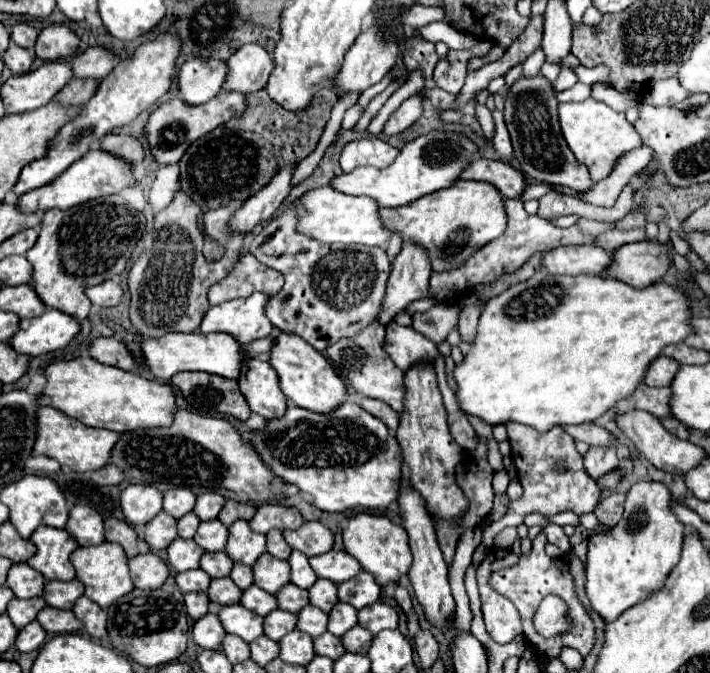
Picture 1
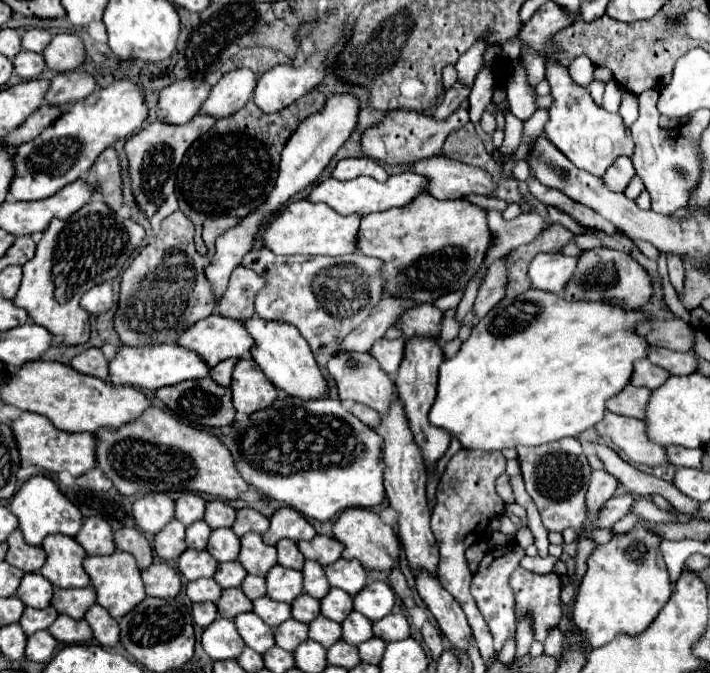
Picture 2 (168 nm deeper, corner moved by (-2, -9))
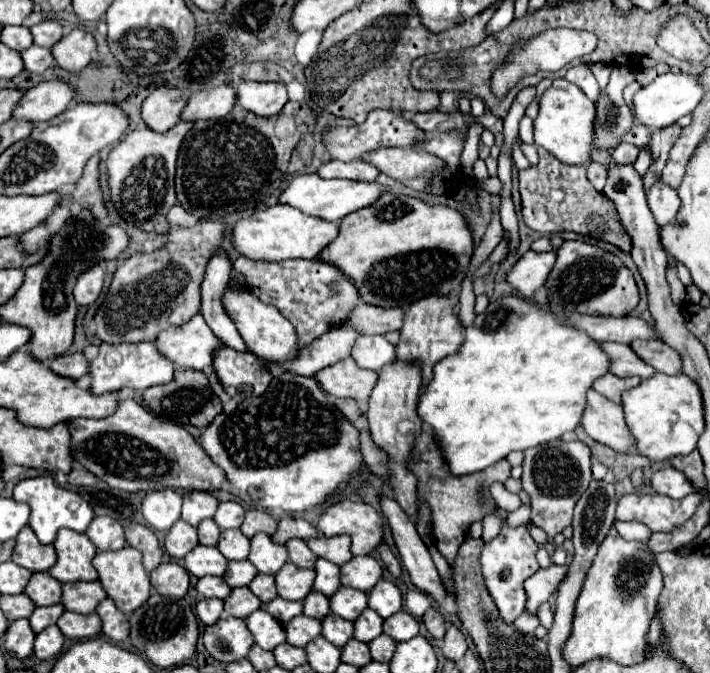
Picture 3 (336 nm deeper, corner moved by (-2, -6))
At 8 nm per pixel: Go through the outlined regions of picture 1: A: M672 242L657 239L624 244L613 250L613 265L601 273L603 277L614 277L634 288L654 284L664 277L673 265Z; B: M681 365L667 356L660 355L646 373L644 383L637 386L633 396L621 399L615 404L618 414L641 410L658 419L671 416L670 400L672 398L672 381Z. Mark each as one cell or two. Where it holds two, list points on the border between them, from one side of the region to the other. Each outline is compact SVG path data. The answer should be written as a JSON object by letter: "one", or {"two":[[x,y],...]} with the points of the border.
{"A":"one","B":{"two":[[642,383],[651,386],[668,387]]}}

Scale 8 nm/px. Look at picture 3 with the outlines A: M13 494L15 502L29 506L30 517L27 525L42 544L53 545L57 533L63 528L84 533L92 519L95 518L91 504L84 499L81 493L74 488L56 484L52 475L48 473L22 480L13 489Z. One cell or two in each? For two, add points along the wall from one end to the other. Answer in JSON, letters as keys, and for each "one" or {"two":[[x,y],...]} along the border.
{"A":"one"}

